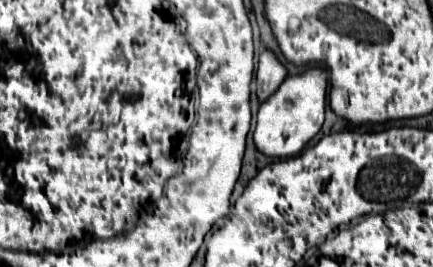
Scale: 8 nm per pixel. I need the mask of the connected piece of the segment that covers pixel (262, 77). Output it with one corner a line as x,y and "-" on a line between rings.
268,48
262,50
258,60
258,72
256,72
256,94
262,100
266,100
286,78
286,66
278,62
276,54

